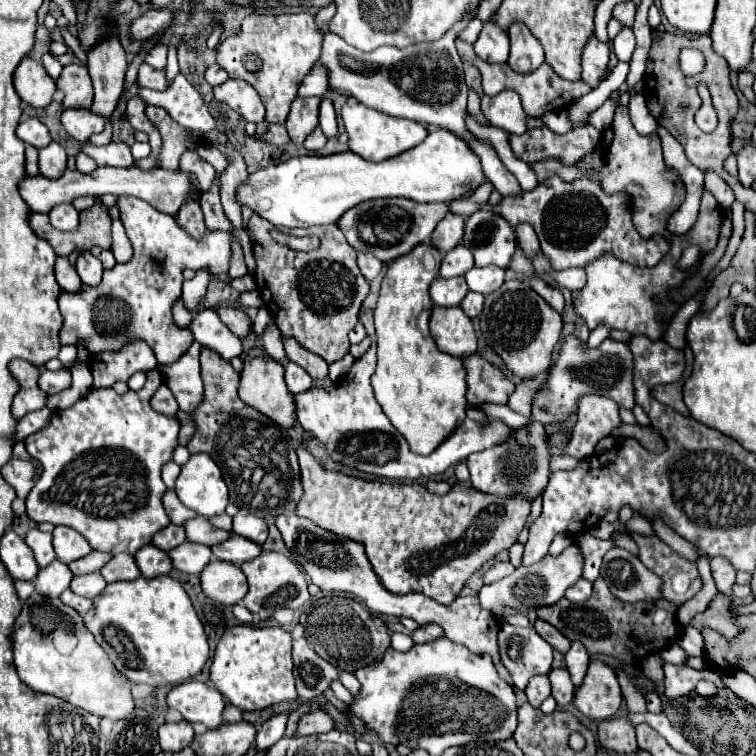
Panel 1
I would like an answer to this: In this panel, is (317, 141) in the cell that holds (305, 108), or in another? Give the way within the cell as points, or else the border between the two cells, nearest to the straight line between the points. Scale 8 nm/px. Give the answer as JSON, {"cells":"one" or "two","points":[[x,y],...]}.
{"cells":"two","points":[[304,145],[307,136],[309,136],[309,134],[311,134],[311,132],[313,132],[313,130],[315,130],[315,128],[319,125]]}

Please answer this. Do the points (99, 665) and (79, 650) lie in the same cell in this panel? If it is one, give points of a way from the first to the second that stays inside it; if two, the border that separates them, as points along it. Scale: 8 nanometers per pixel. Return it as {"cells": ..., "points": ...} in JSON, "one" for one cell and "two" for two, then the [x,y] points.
{"cells":"one","points":[[91,655]]}

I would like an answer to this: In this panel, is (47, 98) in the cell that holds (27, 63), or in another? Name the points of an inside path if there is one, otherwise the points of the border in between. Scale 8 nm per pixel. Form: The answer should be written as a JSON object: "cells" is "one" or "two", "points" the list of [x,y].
{"cells":"one","points":[[28,85]]}

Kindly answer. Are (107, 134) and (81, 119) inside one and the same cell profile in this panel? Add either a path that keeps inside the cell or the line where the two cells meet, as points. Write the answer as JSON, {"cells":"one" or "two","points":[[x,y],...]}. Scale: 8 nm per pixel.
{"cells":"two","points":[[88,143],[89,138],[91,136],[100,134],[105,129],[106,119]]}

